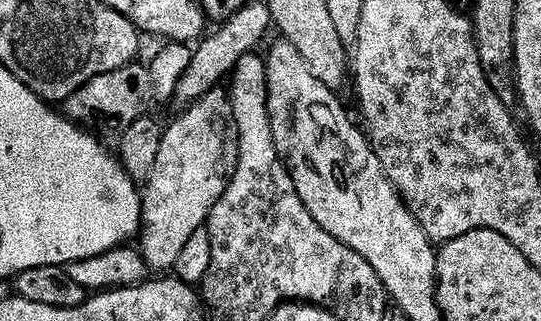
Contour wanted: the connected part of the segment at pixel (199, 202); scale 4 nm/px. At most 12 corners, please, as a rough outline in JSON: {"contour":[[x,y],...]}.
{"contour":[[224,89],[164,127],[139,251],[176,267],[239,160]]}

